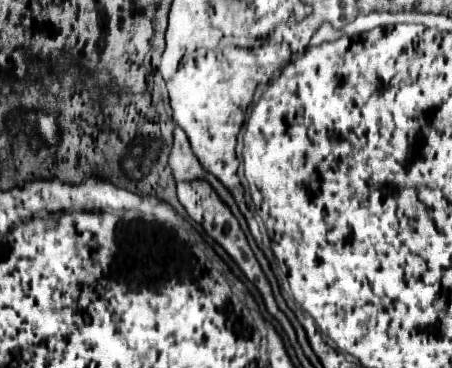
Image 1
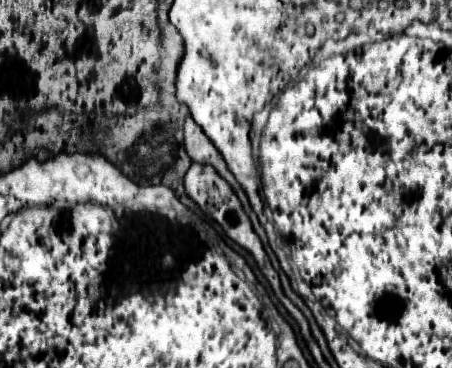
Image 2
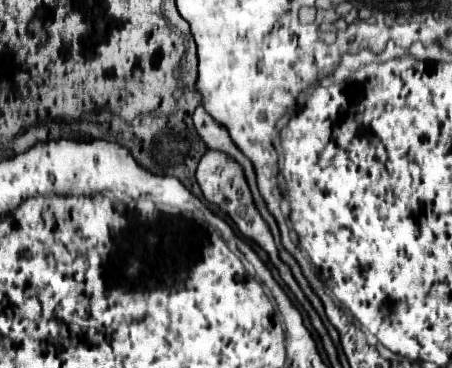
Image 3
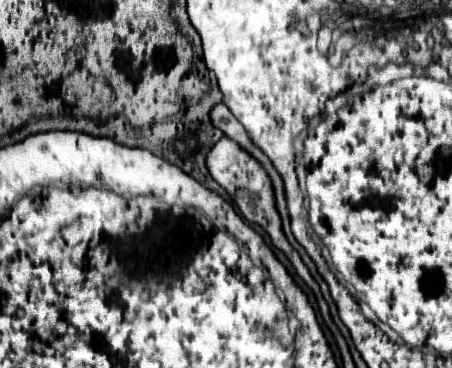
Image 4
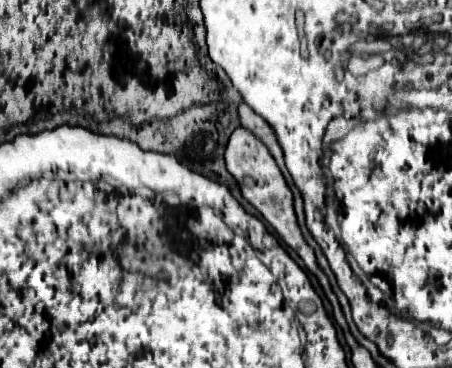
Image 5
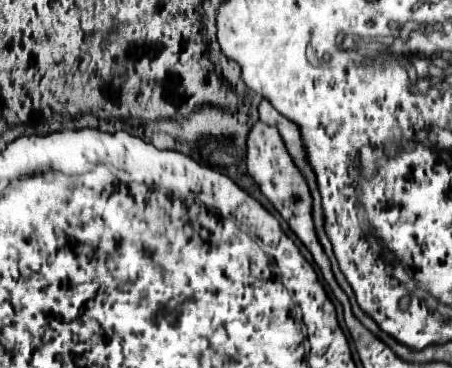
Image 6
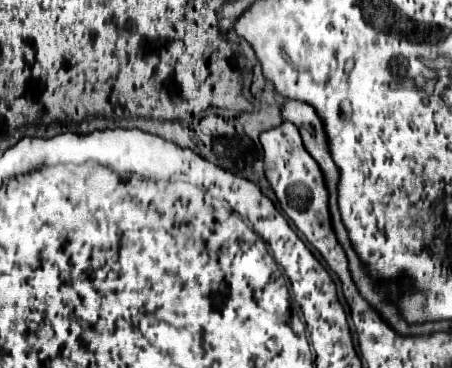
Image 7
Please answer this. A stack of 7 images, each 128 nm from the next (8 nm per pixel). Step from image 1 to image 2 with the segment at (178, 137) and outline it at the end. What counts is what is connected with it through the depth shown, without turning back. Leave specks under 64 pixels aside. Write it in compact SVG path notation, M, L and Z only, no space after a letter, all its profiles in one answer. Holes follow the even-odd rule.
M192 116L186 118L184 124L184 136L186 136L186 146L188 146L188 154L192 156L194 162L200 164L212 164L216 170L228 170L226 162L220 158L222 154L216 150L216 146L208 140L208 136L204 134L204 130L200 126L194 124Z

